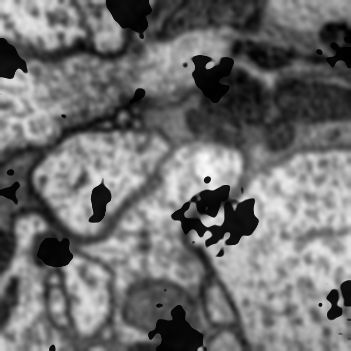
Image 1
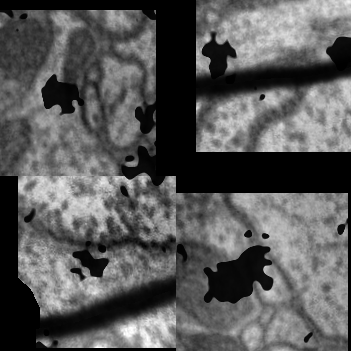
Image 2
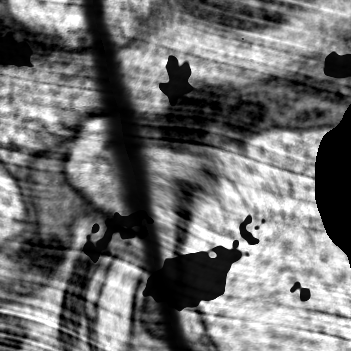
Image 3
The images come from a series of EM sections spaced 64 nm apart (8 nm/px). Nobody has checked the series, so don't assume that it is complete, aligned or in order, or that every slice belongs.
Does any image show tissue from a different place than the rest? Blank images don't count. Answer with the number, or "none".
none

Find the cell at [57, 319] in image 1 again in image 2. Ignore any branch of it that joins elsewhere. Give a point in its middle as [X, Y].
[94, 115]

